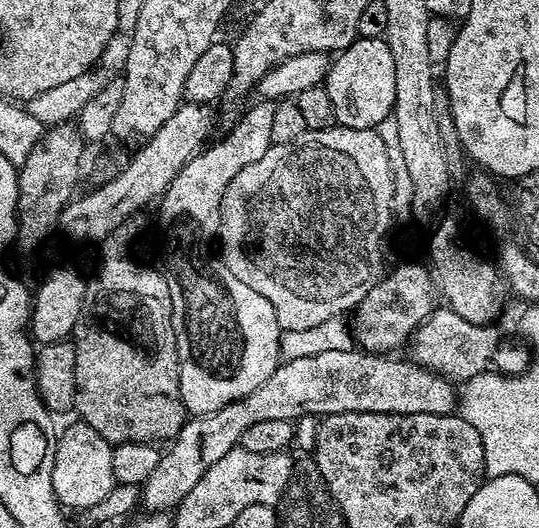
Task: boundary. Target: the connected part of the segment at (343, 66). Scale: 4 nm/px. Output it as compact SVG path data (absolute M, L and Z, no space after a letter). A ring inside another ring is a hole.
M354 39L348 48L340 53L341 61L328 73L323 87L328 90L334 105L341 106L345 96L353 111L352 127L376 129L394 115L397 107L397 86L395 82L395 58L389 49L388 39Z

